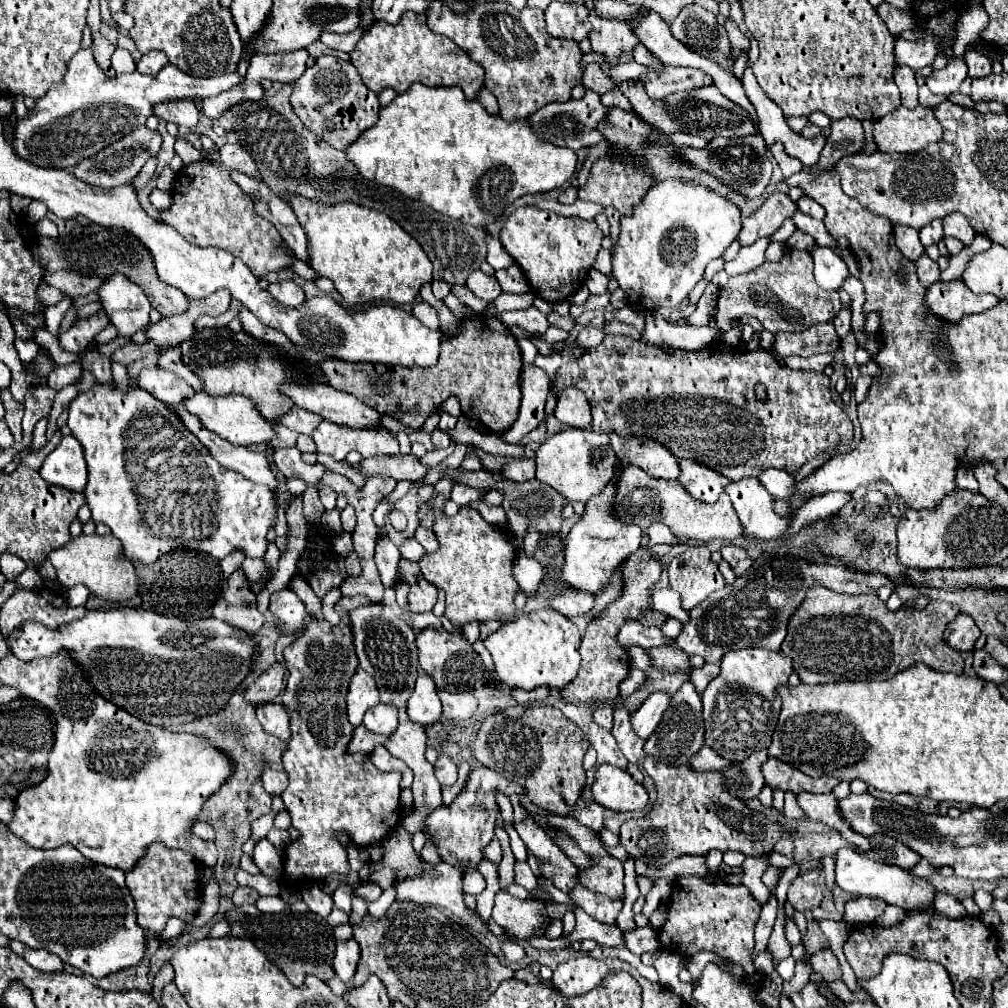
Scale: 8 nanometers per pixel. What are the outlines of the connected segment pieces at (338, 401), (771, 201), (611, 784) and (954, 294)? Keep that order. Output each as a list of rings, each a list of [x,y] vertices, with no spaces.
[[[312,385],[308,387],[284,387],[284,393],[302,409],[322,415],[326,421],[350,427],[376,427],[378,411],[360,403],[356,397],[332,389],[330,385]]]
[[[772,193],[762,203],[762,207],[742,223],[738,241],[742,245],[752,245],[756,239],[776,233],[780,225],[794,215],[796,209],[796,203],[786,193]]]
[[[600,765],[592,785],[594,801],[612,811],[644,811],[648,793],[642,783],[616,765]]]
[[[954,279],[954,281],[936,281],[934,285],[930,285],[928,289],[928,307],[930,311],[936,315],[936,317],[942,317],[946,321],[960,321],[962,315],[970,315],[970,313],[980,313],[980,311],[986,311],[986,309],[992,309],[998,299],[994,295],[976,295],[972,293],[960,279]]]

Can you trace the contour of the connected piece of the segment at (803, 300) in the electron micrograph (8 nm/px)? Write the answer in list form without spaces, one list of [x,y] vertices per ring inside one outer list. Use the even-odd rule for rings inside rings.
[[[808,251],[786,253],[778,263],[764,263],[754,271],[730,277],[728,283],[720,289],[716,299],[714,319],[722,331],[728,331],[728,325],[736,317],[752,315],[756,317],[766,331],[804,331],[814,323],[828,323],[840,311],[838,291],[824,291],[816,285],[812,275],[812,257]]]

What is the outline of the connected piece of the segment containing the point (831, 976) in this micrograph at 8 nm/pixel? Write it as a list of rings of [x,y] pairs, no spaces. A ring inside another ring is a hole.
[[[824,949],[824,951],[818,951],[810,957],[810,963],[812,963],[812,969],[822,975],[824,981],[836,981],[842,977],[842,969],[840,969],[840,963],[836,959],[836,955],[830,951],[830,949]]]

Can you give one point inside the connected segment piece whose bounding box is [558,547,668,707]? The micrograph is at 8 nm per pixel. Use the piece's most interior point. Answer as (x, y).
(605, 663)

